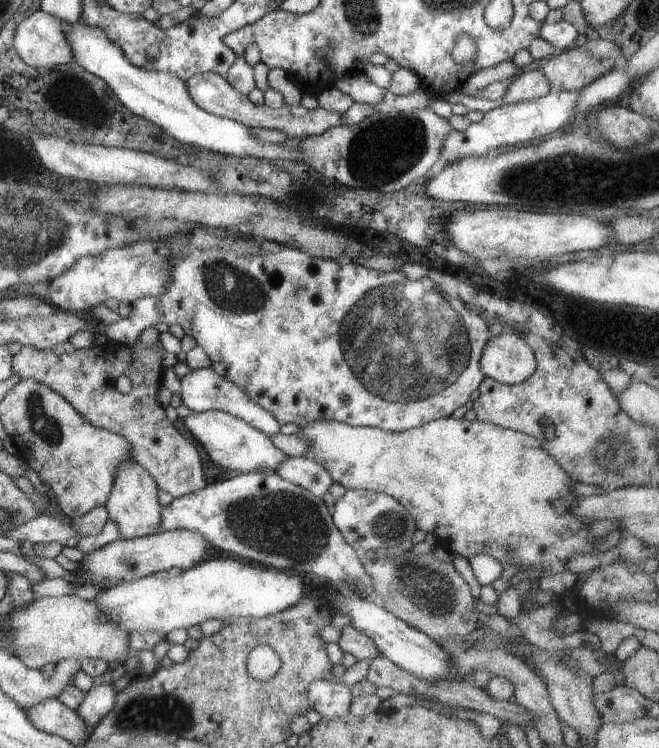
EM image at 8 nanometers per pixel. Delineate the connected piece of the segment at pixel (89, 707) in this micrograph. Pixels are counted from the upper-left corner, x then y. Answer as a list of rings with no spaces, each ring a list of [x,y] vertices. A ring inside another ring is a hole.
[[[111,682],[93,684],[86,692],[85,698],[75,710],[75,714],[78,714],[79,718],[87,724],[89,732],[93,730],[93,726],[101,720],[101,717],[113,708],[116,694]]]

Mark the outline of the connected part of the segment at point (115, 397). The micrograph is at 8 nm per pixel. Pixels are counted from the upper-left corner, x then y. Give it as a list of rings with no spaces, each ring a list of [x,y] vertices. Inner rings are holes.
[[[139,340],[133,341],[129,346],[111,342],[101,346],[91,344],[84,349],[75,349],[68,341],[41,350],[37,350],[33,346],[20,345],[20,349],[11,355],[11,374],[17,374],[19,380],[35,380],[39,384],[49,386],[61,398],[65,397],[65,400],[91,426],[102,428],[107,432],[121,436],[121,438],[127,438],[127,442],[131,444],[131,452],[129,452],[131,460],[150,474],[159,490],[168,492],[175,499],[201,490],[203,486],[207,485],[207,481],[203,478],[203,468],[201,468],[197,448],[179,434],[173,427],[173,423],[167,419],[164,408],[155,400],[155,392],[160,386],[159,381],[163,370],[161,366],[163,352],[164,349],[159,341],[157,344],[145,348],[139,344]],[[121,375],[131,380],[130,391],[125,394],[118,392],[115,388],[115,380]]]

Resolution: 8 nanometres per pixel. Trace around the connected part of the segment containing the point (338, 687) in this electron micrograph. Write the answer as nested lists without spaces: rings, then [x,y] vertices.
[[[317,680],[307,686],[307,700],[311,708],[327,720],[347,713],[351,698],[349,688],[341,681]]]

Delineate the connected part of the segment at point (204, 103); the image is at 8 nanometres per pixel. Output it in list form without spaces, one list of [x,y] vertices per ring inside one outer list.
[[[195,73],[184,83],[189,98],[193,100],[193,104],[195,104],[199,110],[203,110],[203,112],[208,112],[219,118],[232,120],[233,122],[237,122],[237,124],[242,124],[249,128],[279,130],[279,132],[283,132],[288,139],[301,138],[301,136],[304,137],[305,135],[317,136],[317,134],[325,132],[327,128],[341,124],[342,114],[327,112],[327,110],[323,110],[323,108],[319,107],[306,109],[300,104],[297,104],[297,106],[291,106],[291,108],[283,106],[277,110],[273,110],[264,104],[261,106],[251,104],[247,95],[239,94],[237,90],[233,90],[224,76],[215,73]]]

